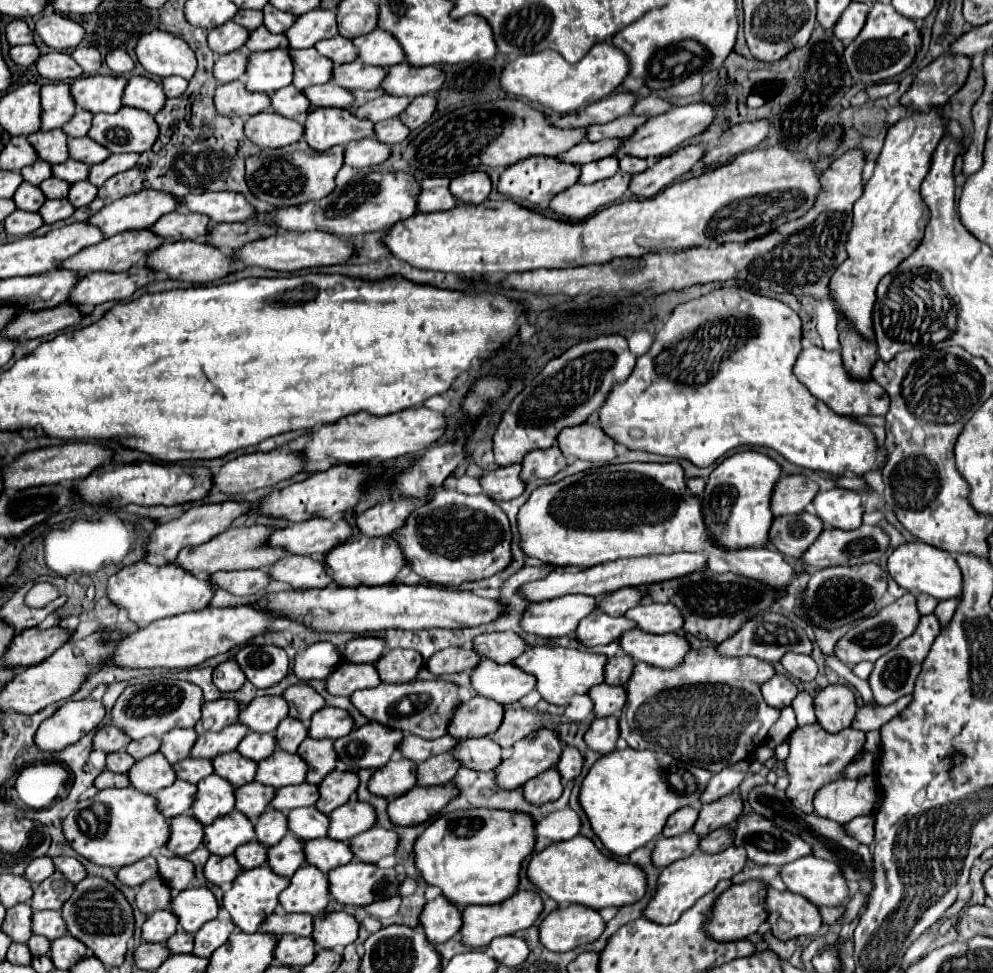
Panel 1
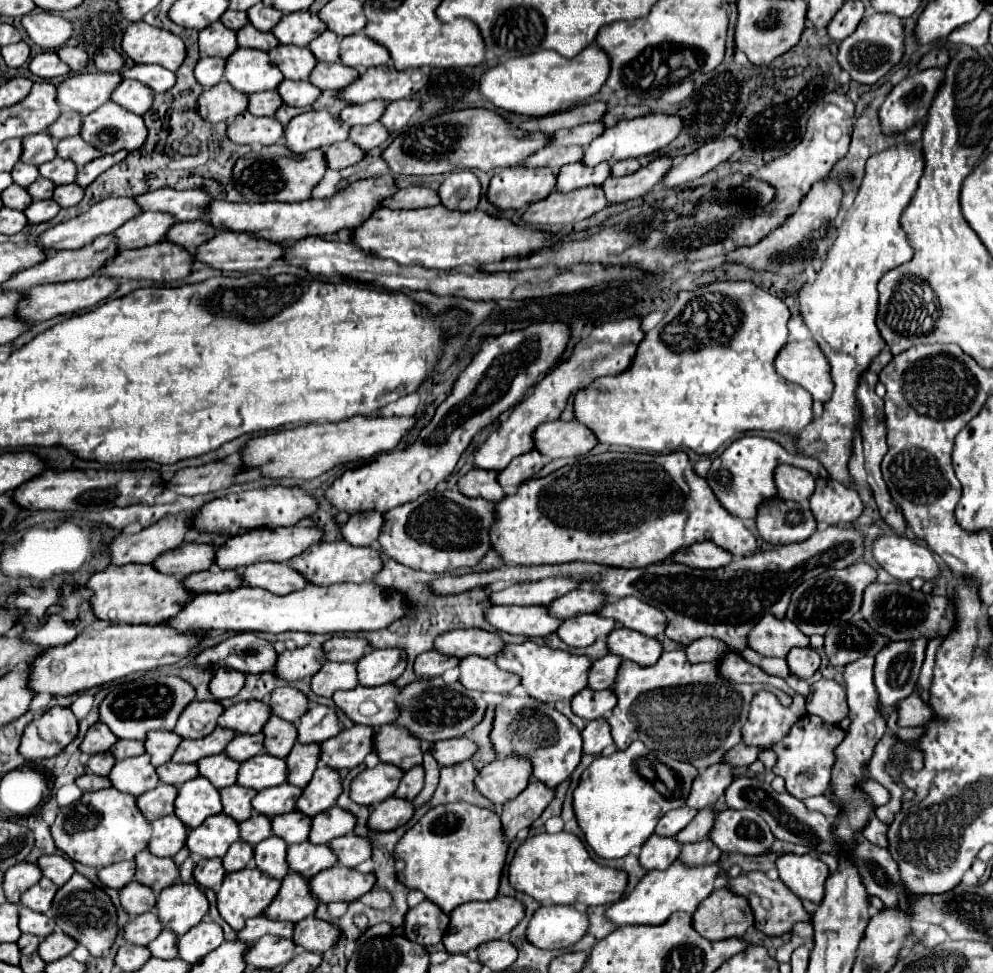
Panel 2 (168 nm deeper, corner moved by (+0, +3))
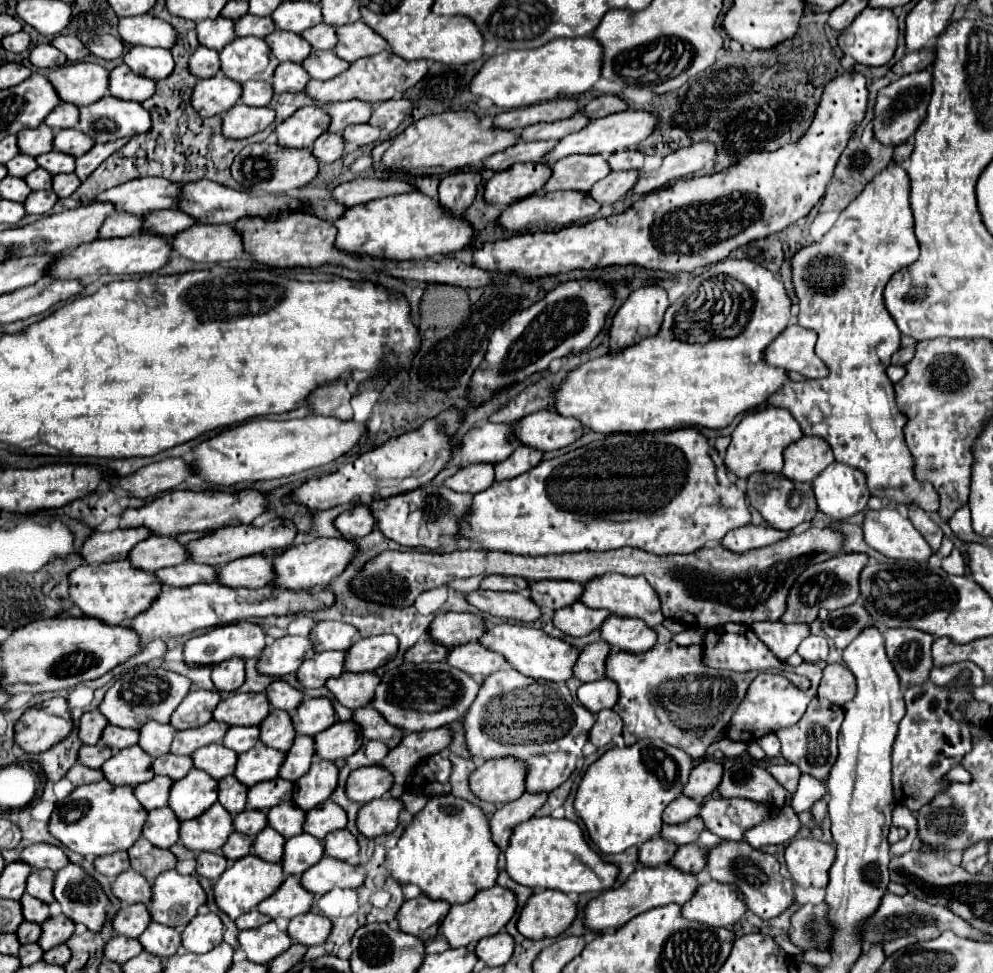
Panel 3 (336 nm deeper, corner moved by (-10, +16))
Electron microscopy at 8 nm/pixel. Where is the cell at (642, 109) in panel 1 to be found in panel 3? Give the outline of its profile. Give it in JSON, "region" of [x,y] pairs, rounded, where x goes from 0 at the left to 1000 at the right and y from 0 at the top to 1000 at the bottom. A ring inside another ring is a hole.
{"region":[[[608,97],[608,99],[602,99],[602,101],[594,103],[582,115],[588,117],[590,121],[598,123],[598,121],[604,121],[604,119],[612,119],[612,117],[618,117],[618,115],[626,115],[630,111],[632,111],[632,107],[626,101],[616,99],[616,97]]]}

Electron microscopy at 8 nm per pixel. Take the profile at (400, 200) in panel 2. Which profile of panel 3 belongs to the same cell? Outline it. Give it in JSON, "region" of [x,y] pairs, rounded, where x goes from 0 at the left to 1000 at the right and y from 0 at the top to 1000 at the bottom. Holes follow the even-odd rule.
{"region":[[[359,183],[346,189],[340,189],[334,195],[334,206],[346,210],[348,214],[359,212],[359,210],[367,210],[379,203],[387,203],[393,199],[407,199],[407,197],[415,197],[417,193],[411,187],[405,185],[383,185],[383,183]]]}

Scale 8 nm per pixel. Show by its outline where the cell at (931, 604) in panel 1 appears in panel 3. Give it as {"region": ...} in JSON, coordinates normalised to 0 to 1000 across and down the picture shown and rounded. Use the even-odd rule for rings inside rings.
{"region":[[[961,563],[959,569],[949,576],[949,584],[955,586],[955,588],[959,588],[959,590],[971,590],[971,584],[973,584],[971,569],[965,563]]]}

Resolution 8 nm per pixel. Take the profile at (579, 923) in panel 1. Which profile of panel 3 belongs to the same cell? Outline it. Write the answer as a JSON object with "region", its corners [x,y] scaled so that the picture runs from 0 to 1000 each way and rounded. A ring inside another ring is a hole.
{"region":[[[538,915],[524,937],[520,954],[534,966],[560,964],[580,943],[580,927],[562,915]]]}

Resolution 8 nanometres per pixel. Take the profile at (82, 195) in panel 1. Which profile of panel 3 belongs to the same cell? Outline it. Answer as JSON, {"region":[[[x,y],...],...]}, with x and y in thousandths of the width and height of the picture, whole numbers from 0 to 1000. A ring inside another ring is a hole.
{"region":[[[75,177],[73,179],[56,179],[52,185],[52,193],[60,203],[68,203],[79,191],[81,191],[81,185],[79,185],[79,181],[75,181]]]}

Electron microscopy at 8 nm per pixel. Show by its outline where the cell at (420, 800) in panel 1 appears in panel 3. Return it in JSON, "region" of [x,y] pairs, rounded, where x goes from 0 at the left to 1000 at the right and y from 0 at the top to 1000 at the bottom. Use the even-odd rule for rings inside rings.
{"region":[[[381,820],[373,826],[367,826],[361,832],[359,851],[363,857],[371,861],[379,861],[385,857],[393,857],[401,849],[401,837],[405,835],[405,822],[397,820]]]}

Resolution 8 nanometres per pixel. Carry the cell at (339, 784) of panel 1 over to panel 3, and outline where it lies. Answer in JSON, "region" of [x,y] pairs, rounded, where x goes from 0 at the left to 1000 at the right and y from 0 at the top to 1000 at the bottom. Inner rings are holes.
{"region":[[[316,781],[308,798],[298,804],[294,824],[304,830],[312,832],[320,826],[326,826],[340,806],[340,789],[328,781]]]}

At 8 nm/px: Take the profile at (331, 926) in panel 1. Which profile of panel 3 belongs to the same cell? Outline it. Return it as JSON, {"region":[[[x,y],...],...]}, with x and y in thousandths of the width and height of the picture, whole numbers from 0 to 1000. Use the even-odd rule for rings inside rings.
{"region":[[[316,937],[298,941],[290,950],[290,962],[304,972],[326,970],[332,956],[334,956],[334,948],[328,941]]]}

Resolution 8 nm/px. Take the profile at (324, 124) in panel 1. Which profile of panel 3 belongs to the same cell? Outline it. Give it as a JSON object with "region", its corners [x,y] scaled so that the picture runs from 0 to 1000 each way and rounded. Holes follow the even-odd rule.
{"region":[[[306,109],[276,132],[276,136],[280,140],[280,150],[314,152],[316,144],[324,136],[328,136],[330,125],[332,125],[330,119],[322,111]]]}

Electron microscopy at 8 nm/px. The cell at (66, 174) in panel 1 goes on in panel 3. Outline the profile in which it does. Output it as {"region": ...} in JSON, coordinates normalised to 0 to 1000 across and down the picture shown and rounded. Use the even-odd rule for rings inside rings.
{"region":[[[48,156],[36,162],[40,173],[46,173],[52,181],[60,179],[60,177],[75,177],[75,162],[70,158],[62,158],[62,156]]]}

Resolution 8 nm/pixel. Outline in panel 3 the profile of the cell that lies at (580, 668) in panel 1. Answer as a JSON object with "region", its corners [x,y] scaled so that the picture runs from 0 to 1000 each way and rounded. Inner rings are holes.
{"region":[[[499,641],[485,654],[483,662],[495,670],[502,670],[510,676],[510,680],[520,687],[524,693],[540,697],[540,699],[554,699],[554,701],[570,701],[576,697],[576,684],[582,676],[582,668],[570,662],[568,658],[554,656],[544,645],[524,643],[524,641]]]}

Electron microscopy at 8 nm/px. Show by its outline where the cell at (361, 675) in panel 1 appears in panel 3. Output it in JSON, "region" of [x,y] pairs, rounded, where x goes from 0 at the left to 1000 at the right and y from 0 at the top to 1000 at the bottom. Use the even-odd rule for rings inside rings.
{"region":[[[322,670],[304,680],[298,697],[306,707],[322,707],[330,697],[338,697],[346,691],[346,670]]]}

